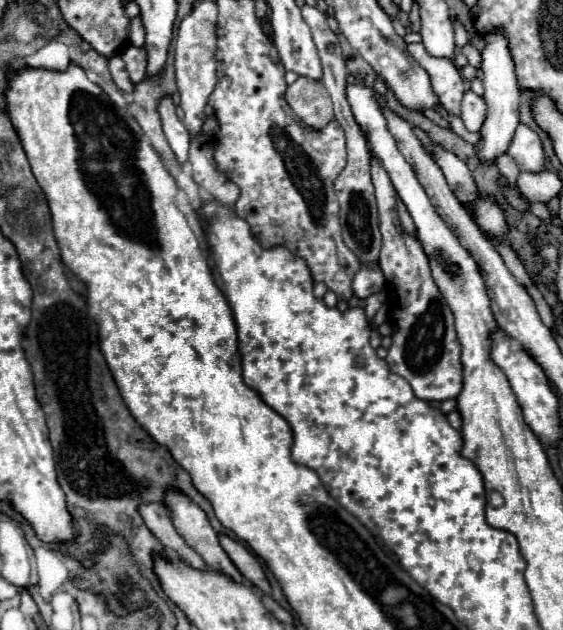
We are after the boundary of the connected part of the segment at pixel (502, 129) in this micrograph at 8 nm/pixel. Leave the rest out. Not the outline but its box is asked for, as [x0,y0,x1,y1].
[474,28,522,162]

